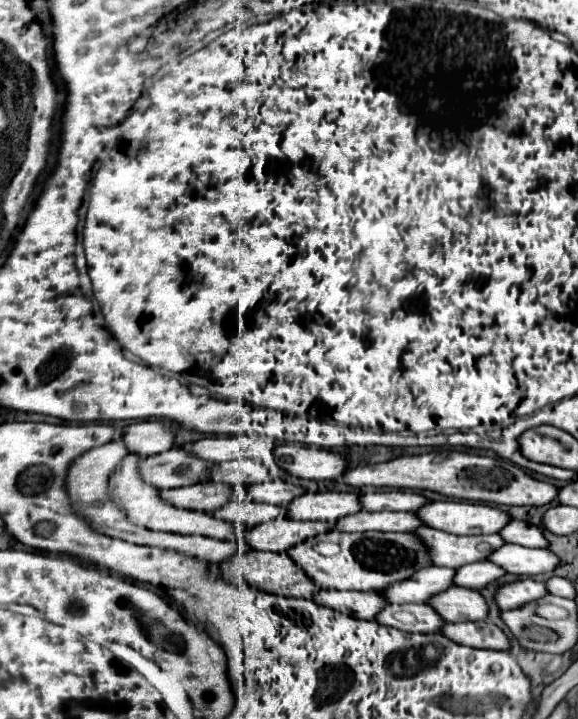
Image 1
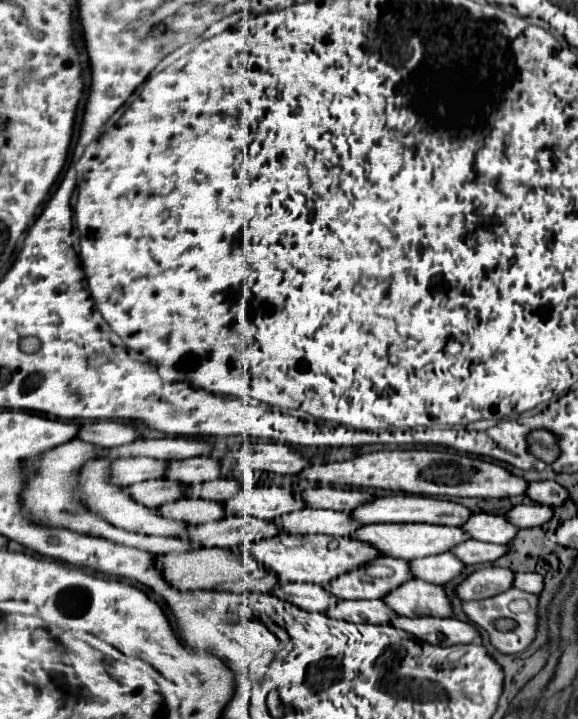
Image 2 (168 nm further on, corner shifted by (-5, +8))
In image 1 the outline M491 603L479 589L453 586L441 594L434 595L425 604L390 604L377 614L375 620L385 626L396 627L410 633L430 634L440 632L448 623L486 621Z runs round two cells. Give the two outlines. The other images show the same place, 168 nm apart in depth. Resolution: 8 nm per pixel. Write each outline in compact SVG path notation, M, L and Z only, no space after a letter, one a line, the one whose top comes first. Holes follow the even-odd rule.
M453 586L430 597L428 603L447 623L457 623L486 621L492 602L487 600L479 589Z
M429 603L390 604L377 614L375 620L385 626L396 627L410 633L430 634L440 632L448 624Z

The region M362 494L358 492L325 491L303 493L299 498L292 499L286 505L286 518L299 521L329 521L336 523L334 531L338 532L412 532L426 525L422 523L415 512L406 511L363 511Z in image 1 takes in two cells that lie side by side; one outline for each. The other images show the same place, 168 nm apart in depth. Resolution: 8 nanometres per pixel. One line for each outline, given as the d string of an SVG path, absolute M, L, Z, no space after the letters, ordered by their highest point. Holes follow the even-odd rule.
M358 492L303 493L286 505L286 518L337 523L340 518L363 511L361 496Z
M377 511L357 512L346 518L340 518L334 527L338 532L412 532L426 525L415 512Z

